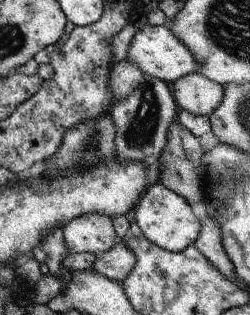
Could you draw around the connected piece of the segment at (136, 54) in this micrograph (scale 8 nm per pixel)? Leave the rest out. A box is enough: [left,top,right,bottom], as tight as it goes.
[125,22,197,83]

